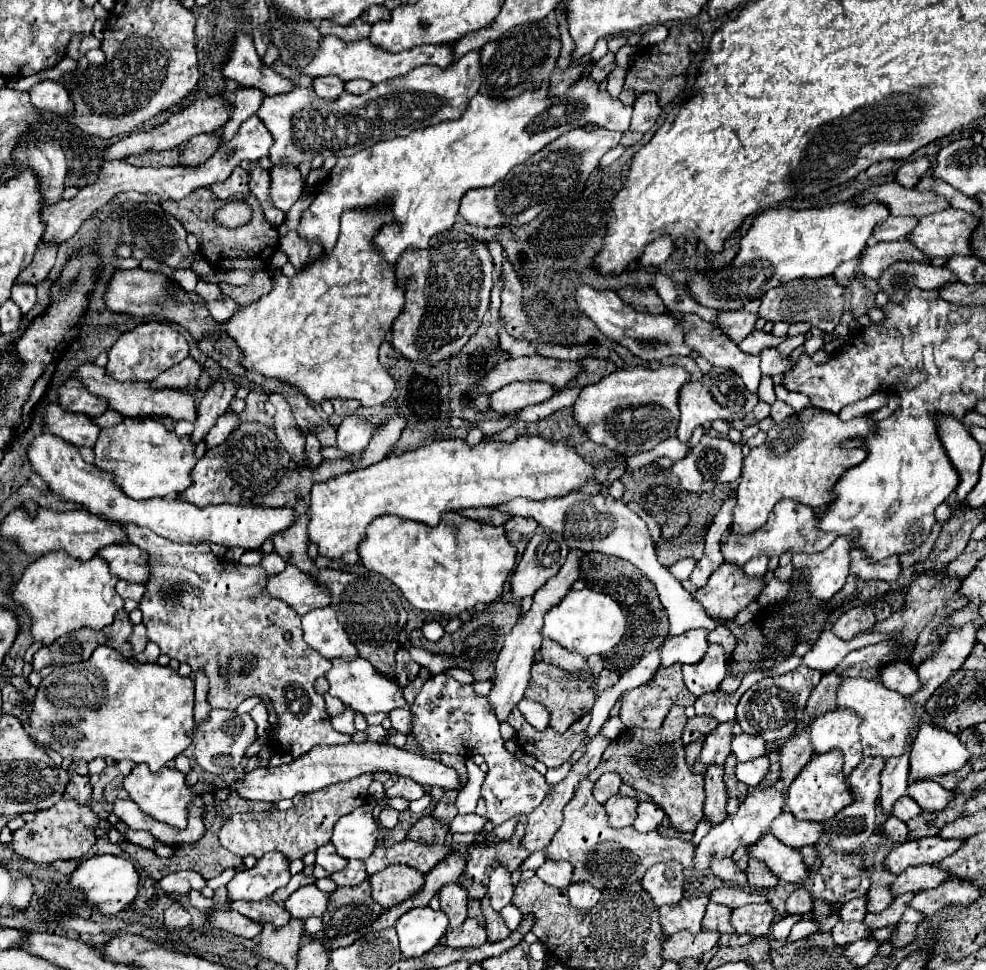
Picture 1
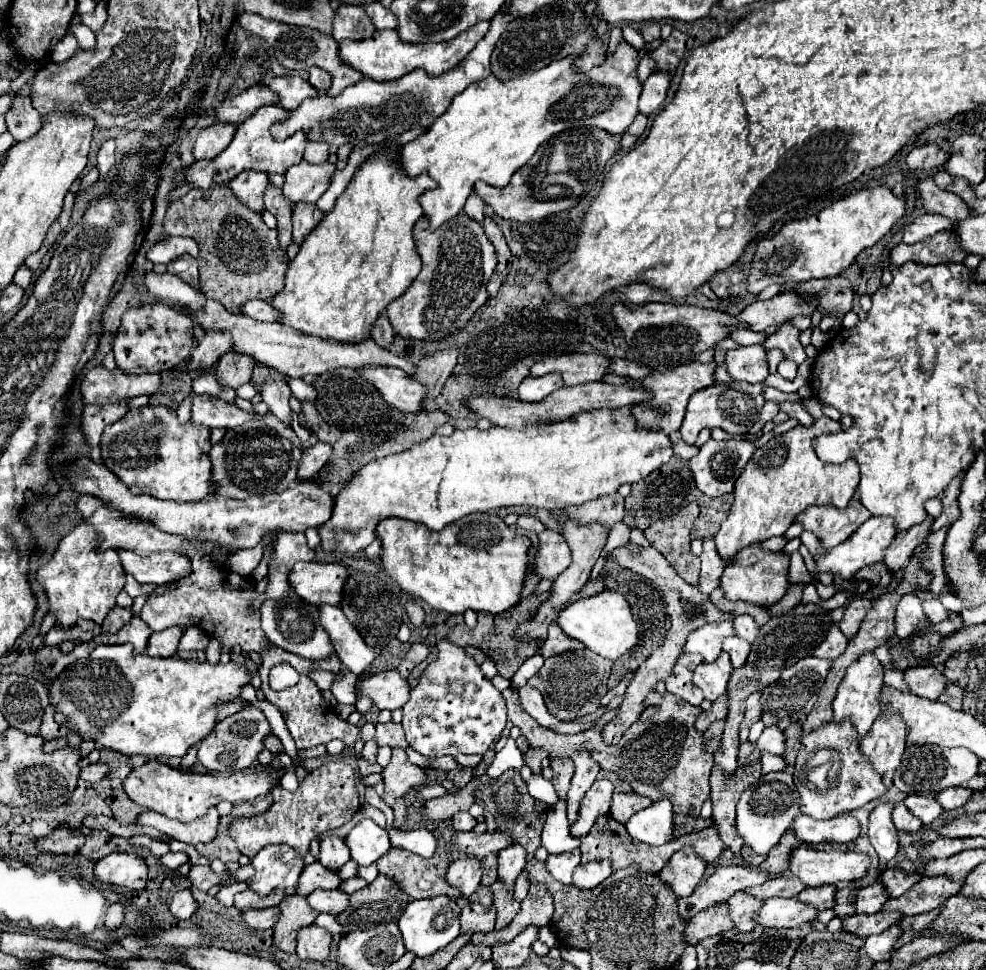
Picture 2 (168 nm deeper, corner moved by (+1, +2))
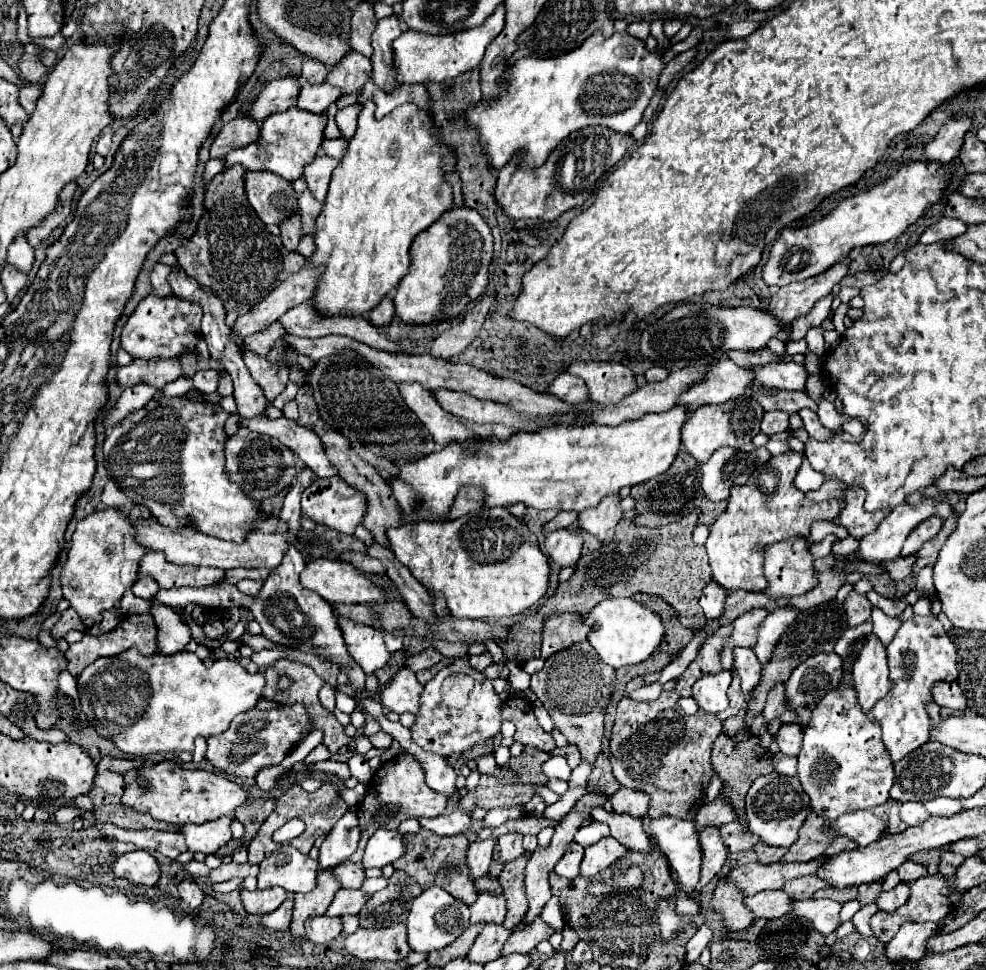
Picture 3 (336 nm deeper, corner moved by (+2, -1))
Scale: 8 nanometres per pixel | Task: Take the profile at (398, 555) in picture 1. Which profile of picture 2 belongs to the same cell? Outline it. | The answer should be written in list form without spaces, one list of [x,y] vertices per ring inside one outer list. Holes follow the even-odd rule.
[[[480,513],[480,515],[476,515],[476,549],[474,547],[466,547],[466,545],[462,545],[462,541],[458,541],[458,529],[462,529],[462,519],[458,519],[458,521],[454,521],[454,523],[450,523],[450,525],[446,525],[442,531],[430,531],[426,525],[422,525],[422,523],[412,523],[412,521],[404,521],[404,519],[384,519],[380,525],[378,525],[378,535],[380,535],[380,539],[382,539],[382,563],[384,563],[384,569],[386,569],[386,573],[402,587],[402,591],[406,593],[406,595],[410,595],[412,599],[422,599],[422,601],[426,601],[430,607],[434,607],[434,609],[442,609],[442,611],[448,611],[448,613],[464,613],[464,611],[468,611],[468,609],[472,609],[472,611],[486,611],[486,613],[504,613],[506,609],[512,609],[514,605],[518,605],[518,601],[522,599],[522,587],[524,587],[524,579],[526,579],[526,575],[530,573],[528,571],[528,551],[532,549],[532,541],[526,537],[526,535],[522,535],[520,531],[514,531],[514,529],[510,529],[504,521],[502,521],[502,517],[498,517],[496,513]]]

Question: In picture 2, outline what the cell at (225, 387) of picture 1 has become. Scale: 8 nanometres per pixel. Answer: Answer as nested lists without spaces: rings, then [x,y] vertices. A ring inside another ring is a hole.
[[[230,351],[220,357],[216,363],[216,375],[222,385],[228,385],[232,389],[238,389],[244,383],[250,383],[252,379],[252,369],[254,369],[256,359],[242,353],[242,351]]]

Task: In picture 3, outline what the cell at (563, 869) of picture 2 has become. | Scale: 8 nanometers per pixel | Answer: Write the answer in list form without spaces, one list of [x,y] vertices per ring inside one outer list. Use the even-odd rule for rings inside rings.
[[[573,842],[573,844],[569,844],[565,856],[557,862],[555,872],[557,872],[559,876],[563,876],[563,878],[573,880],[573,878],[577,878],[577,874],[579,874],[579,864],[581,864],[581,860],[583,860],[583,848]]]

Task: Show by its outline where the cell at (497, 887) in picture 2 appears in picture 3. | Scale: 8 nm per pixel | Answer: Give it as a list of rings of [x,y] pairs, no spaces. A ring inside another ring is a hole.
[[[521,856],[521,860],[513,860],[513,862],[505,864],[505,868],[499,876],[503,896],[507,898],[507,916],[503,920],[503,926],[507,930],[513,930],[525,916],[525,908],[527,908],[525,864],[527,864],[527,858]]]

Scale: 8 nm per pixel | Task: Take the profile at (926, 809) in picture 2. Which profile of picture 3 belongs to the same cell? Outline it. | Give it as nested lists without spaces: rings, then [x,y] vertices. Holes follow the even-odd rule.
[[[937,798],[925,804],[927,812],[931,816],[953,816],[957,812],[963,812],[961,804],[957,804],[957,800],[949,800],[949,798]]]

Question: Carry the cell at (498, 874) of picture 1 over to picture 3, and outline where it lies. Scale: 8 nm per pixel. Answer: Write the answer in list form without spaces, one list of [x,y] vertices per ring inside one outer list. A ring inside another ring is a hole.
[[[505,834],[497,840],[499,842],[499,860],[503,864],[507,864],[507,862],[525,854],[525,848],[523,848],[521,840],[523,840],[521,834]]]

